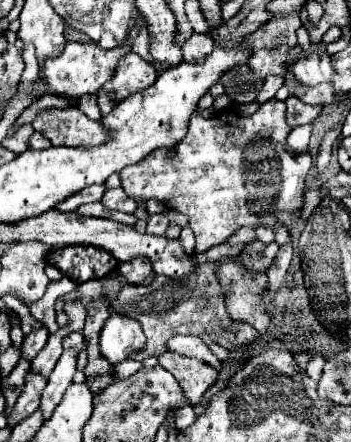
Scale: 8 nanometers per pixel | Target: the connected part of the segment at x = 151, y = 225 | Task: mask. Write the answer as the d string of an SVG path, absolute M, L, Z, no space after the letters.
M164 213L149 215L146 233L163 236L166 233L168 225L170 225L170 221L168 221L168 217Z

